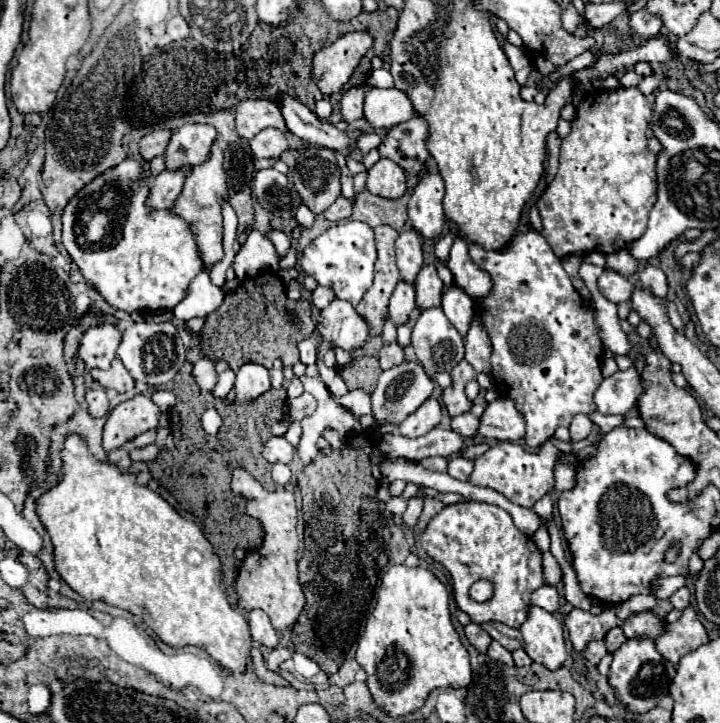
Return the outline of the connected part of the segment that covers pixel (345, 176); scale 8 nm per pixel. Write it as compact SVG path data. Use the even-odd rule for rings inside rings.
M341 167L341 189L343 189L343 197L353 199L355 191L353 191L353 175L347 167Z

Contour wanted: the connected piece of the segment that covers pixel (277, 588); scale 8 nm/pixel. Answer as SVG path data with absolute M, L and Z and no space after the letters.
M235 469L231 489L237 495L243 495L247 499L247 513L261 521L263 525L263 543L259 549L247 551L245 559L239 565L239 573L235 577L235 591L239 595L237 605L241 609L253 611L261 609L269 615L273 627L277 631L287 629L295 623L299 617L305 595L299 583L299 571L297 568L297 549L301 546L301 540L295 527L297 527L297 507L293 493L279 489L279 491L267 491L257 479L251 477L247 469Z

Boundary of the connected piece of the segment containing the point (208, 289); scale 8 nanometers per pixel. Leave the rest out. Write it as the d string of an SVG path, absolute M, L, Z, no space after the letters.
M203 268L203 271L191 281L189 285L189 295L173 309L173 315L179 321L189 321L193 317L207 317L213 313L221 303L223 303L223 291L209 281L209 269Z

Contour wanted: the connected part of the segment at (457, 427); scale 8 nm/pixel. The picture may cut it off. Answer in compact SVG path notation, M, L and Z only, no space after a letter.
M463 413L459 417L453 417L451 421L451 429L463 435L465 439L473 439L477 435L477 427L479 427L479 417L475 417L473 413Z

